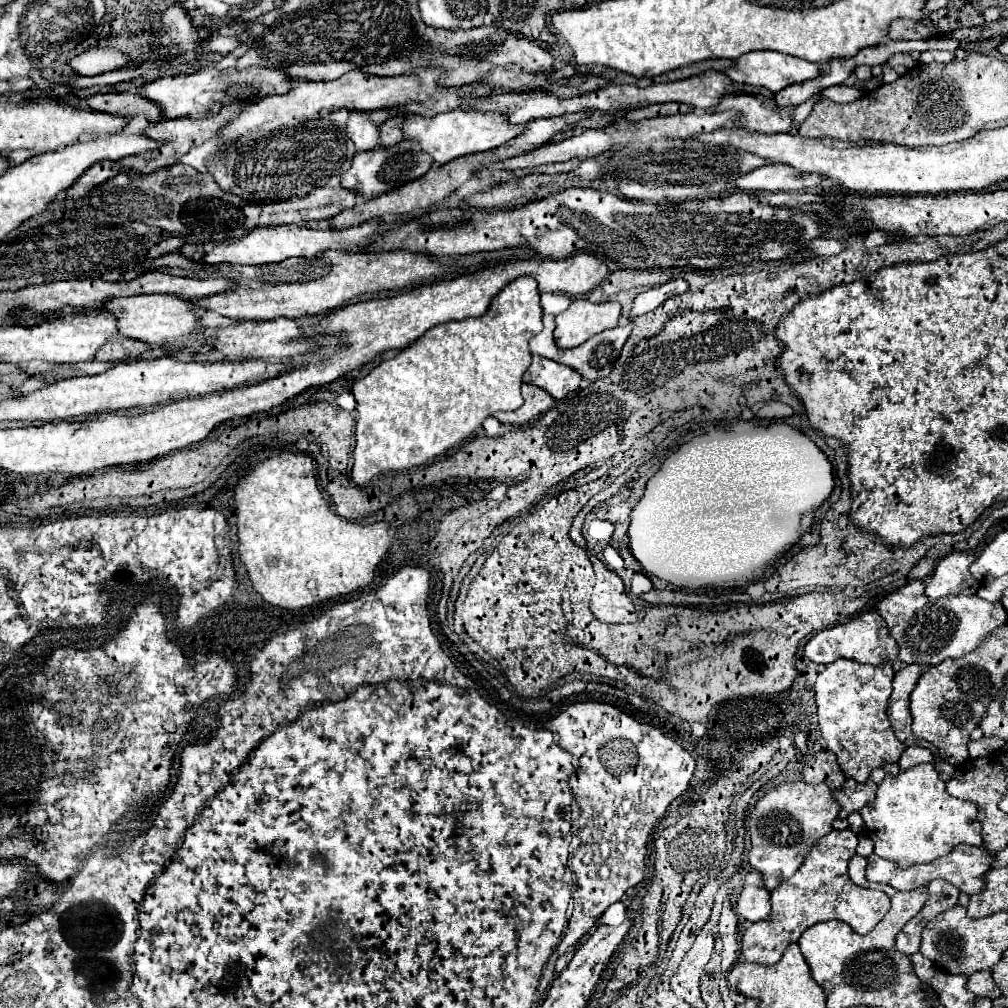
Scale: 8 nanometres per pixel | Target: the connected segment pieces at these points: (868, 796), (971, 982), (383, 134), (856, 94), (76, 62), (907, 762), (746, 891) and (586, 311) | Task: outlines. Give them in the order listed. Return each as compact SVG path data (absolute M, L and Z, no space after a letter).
M872 777L866 783L856 783L854 779L846 779L842 787L832 791L832 799L840 803L840 819L846 819L850 813L860 811L864 805L876 799L876 783Z
M980 971L980 973L976 973L976 975L970 975L966 987L968 987L968 991L974 993L976 997L988 997L988 999L1000 997L1000 989L996 987L990 971Z
M404 113L380 125L380 147L394 147L394 143L402 141L402 121L404 121Z
M836 85L822 91L822 99L830 99L837 103L849 103L859 99L863 93L854 87Z
M88 49L80 57L70 61L70 67L78 75L100 75L126 65L126 57L116 49Z
M908 747L898 761L898 767L910 769L910 767L916 767L916 765L922 765L922 763L934 763L932 751L926 749L926 747Z
M750 871L744 879L742 891L736 899L736 911L746 921L762 921L770 915L770 891L764 887L762 875L758 871Z
M574 299L570 307L556 317L556 329L554 329L554 341L562 349L572 349L594 337L596 333L602 333L606 329L612 329L618 325L620 319L620 305L618 303L602 303L594 305L588 299Z

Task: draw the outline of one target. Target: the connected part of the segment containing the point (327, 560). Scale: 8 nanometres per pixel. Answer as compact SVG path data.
M280 453L280 455L272 455L266 461L260 461L246 477L240 479L240 483L236 485L234 493L236 493L234 495L234 499L236 499L236 515L238 515L238 553L240 553L240 561L244 563L250 579L254 583L254 589L264 597L264 601L268 601L268 603L272 603L276 607L282 607L282 609L288 609L288 611L296 611L296 609L302 609L302 607L310 607L312 603L328 601L328 599L338 597L338 595L348 595L348 593L352 593L358 587L366 587L374 579L376 565L382 561L382 557L390 549L392 537L388 535L390 525L386 521L380 521L380 523L374 523L374 525L358 525L358 523L350 523L350 521L342 519L340 515L336 515L330 509L328 501L322 497L322 493L318 489L318 483L316 483L314 459L310 455L306 455L306 453Z

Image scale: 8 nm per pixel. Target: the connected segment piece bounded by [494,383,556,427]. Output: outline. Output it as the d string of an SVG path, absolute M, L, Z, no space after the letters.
M522 385L522 397L524 397L524 405L512 413L496 413L494 417L500 423L510 423L510 425L528 425L532 421L536 421L540 415L544 415L546 411L550 411L556 405L556 399L546 393L544 389L536 387L536 385Z

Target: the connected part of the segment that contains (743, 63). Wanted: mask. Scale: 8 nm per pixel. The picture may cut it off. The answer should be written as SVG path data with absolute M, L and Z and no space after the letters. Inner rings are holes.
M754 51L742 55L736 65L724 73L736 83L758 85L778 93L788 85L814 79L814 75L820 73L820 65L776 51Z

